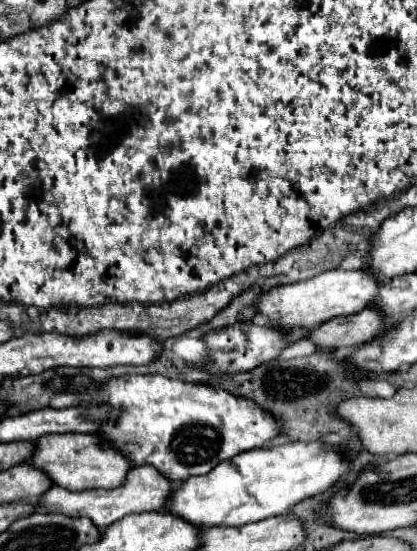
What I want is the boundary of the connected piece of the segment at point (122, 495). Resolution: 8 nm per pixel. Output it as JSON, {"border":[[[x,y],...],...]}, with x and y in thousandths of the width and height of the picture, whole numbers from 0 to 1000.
{"border":[[[350,842],[350,846],[317,849],[302,864],[302,878],[293,878],[288,886],[273,886],[273,889],[225,886],[225,889],[197,889],[197,893],[163,893],[144,882],[125,882],[86,911],[91,911],[91,922],[110,926],[110,929],[149,929],[158,936],[206,936],[240,962],[249,962],[254,955],[273,951],[278,944],[288,944],[307,933],[336,933],[336,929],[355,929],[355,926],[393,926],[408,900],[412,900],[412,871],[398,871],[374,849],[360,849]]]}

